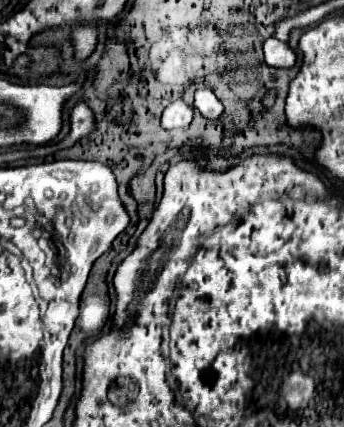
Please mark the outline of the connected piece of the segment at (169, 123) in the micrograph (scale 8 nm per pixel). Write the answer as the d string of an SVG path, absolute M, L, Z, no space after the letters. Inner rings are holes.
M176 100L172 104L168 104L164 108L164 114L162 114L162 128L164 130L172 130L172 128L184 128L192 122L192 110L186 102L182 100Z

